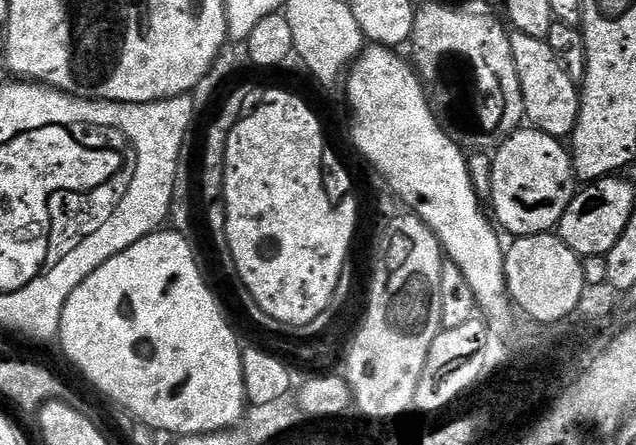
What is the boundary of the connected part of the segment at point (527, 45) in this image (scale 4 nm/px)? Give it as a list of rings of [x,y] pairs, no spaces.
[[[522,31],[510,34],[509,40],[511,57],[515,57],[515,73],[519,73],[519,89],[523,89],[526,120],[553,138],[564,140],[572,136],[581,108],[578,80],[567,77],[564,65],[546,40],[527,37]]]

